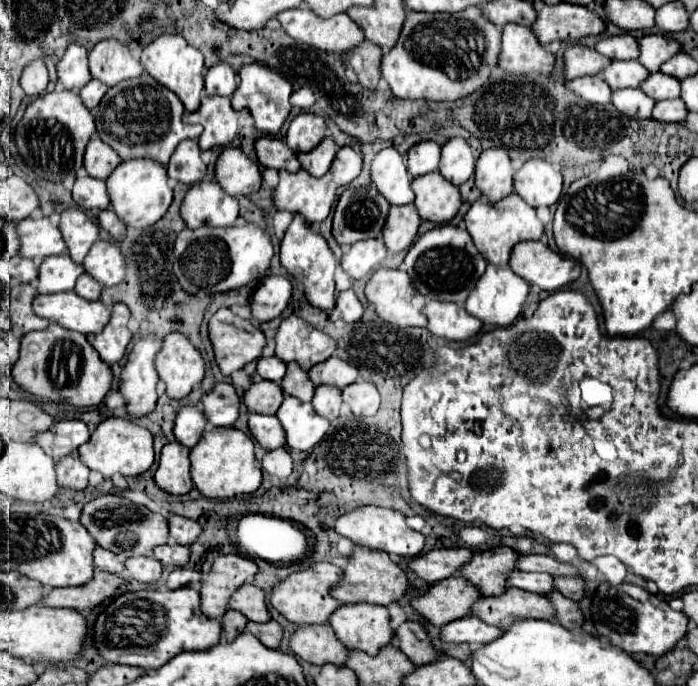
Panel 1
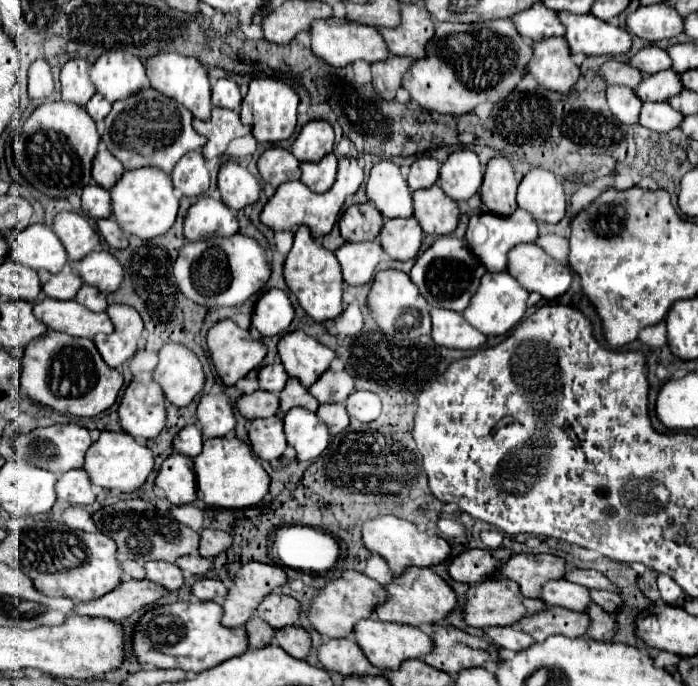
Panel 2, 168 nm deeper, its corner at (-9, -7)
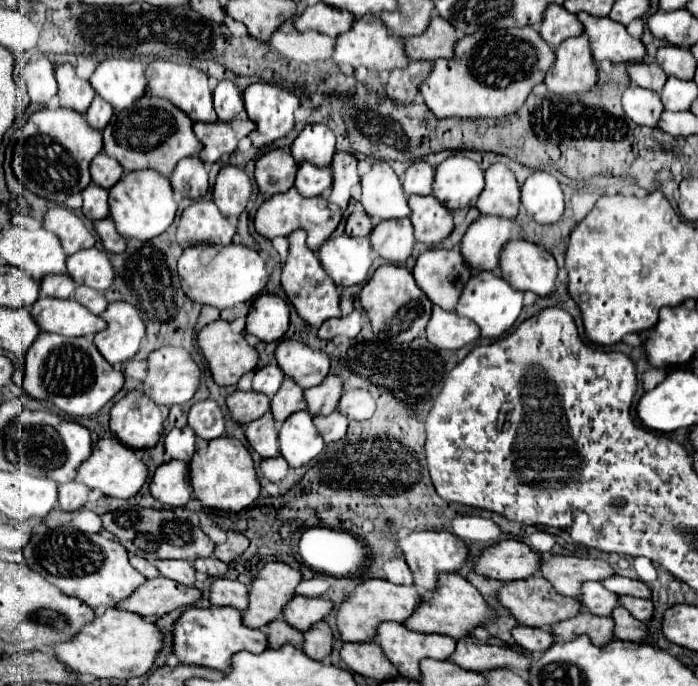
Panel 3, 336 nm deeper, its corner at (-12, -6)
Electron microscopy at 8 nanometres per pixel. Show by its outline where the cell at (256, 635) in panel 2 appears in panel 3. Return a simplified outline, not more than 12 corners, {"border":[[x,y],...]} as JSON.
{"border":[[286,621],[266,625],[268,647],[302,645],[302,633]]}

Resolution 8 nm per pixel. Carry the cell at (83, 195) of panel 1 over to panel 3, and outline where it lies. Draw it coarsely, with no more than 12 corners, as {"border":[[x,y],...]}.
{"border":[[90,183],[84,191],[82,211],[88,219],[110,213],[108,191]]}

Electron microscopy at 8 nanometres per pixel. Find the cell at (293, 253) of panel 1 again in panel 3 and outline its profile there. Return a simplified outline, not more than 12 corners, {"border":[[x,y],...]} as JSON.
{"border":[[306,231],[288,235],[282,287],[312,327],[340,317],[338,285]]}

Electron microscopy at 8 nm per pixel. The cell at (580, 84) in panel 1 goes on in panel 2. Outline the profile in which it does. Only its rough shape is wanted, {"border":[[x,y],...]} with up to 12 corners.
{"border":[[609,86],[607,102],[623,124],[637,124],[639,96],[625,86]]}

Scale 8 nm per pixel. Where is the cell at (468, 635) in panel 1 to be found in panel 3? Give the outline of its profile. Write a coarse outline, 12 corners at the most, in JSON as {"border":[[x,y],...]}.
{"border":[[514,627],[514,643],[528,653],[546,651],[548,629]]}

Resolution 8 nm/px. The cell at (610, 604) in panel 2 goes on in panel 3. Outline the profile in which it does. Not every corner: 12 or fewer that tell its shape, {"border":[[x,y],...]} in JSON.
{"border":[[628,595],[618,597],[620,607],[640,621],[652,617],[650,599]]}

